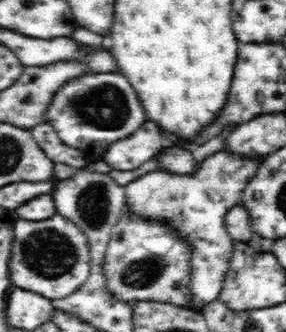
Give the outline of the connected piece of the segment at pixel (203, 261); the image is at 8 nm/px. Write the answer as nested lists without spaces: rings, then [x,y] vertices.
[[[218,151],[199,163],[197,172],[175,174],[152,171],[125,185],[126,210],[140,217],[169,223],[192,246],[192,281],[187,286],[191,297],[190,309],[201,311],[204,305],[219,299],[220,288],[232,263],[235,242],[227,232],[224,217],[232,207],[240,204],[245,185],[256,175],[264,160],[265,157],[234,159],[232,155]]]

